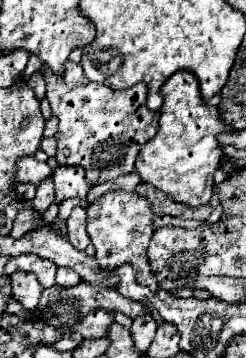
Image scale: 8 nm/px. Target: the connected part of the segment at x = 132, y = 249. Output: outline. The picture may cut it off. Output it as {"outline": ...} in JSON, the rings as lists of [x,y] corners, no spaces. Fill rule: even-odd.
{"outline":[[[108,192],[88,208],[88,232],[90,240],[96,248],[96,260],[102,268],[118,268],[130,262],[138,270],[138,282],[142,286],[152,288],[158,292],[160,286],[150,270],[146,248],[150,244],[150,236],[154,234],[152,228],[152,208],[146,204],[146,198],[138,196],[136,192]]]}

